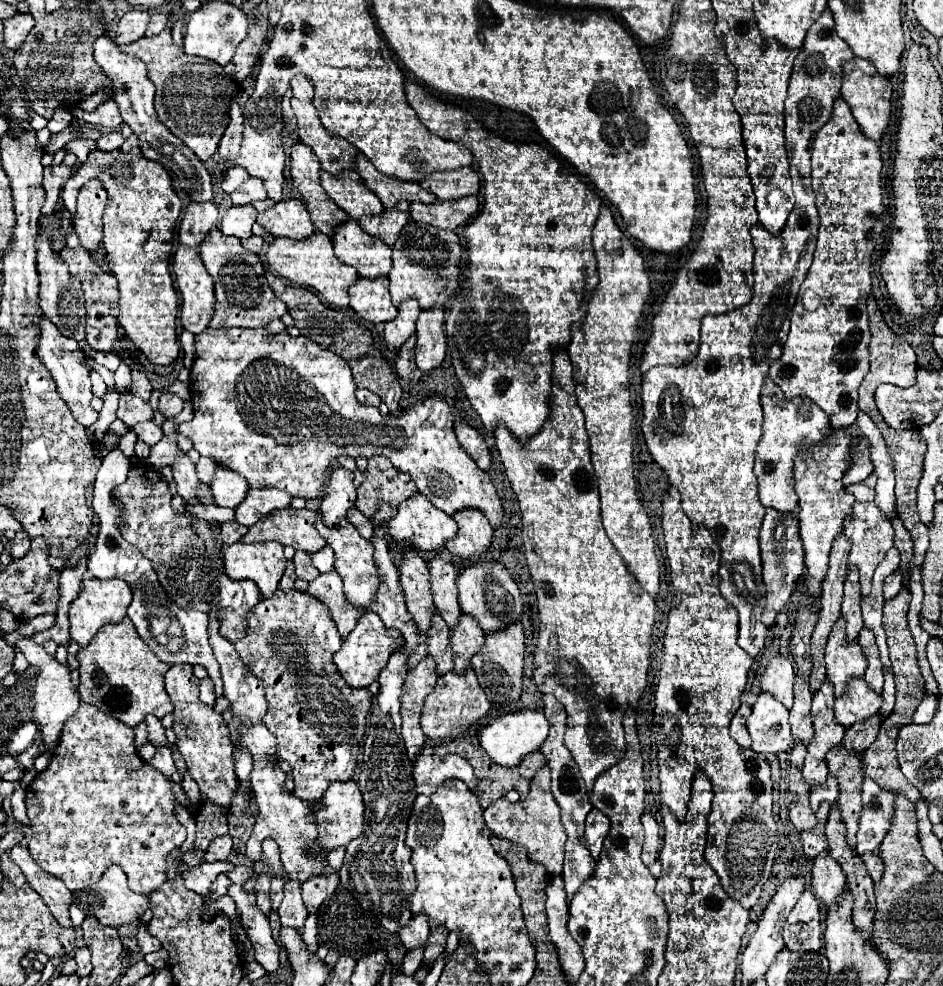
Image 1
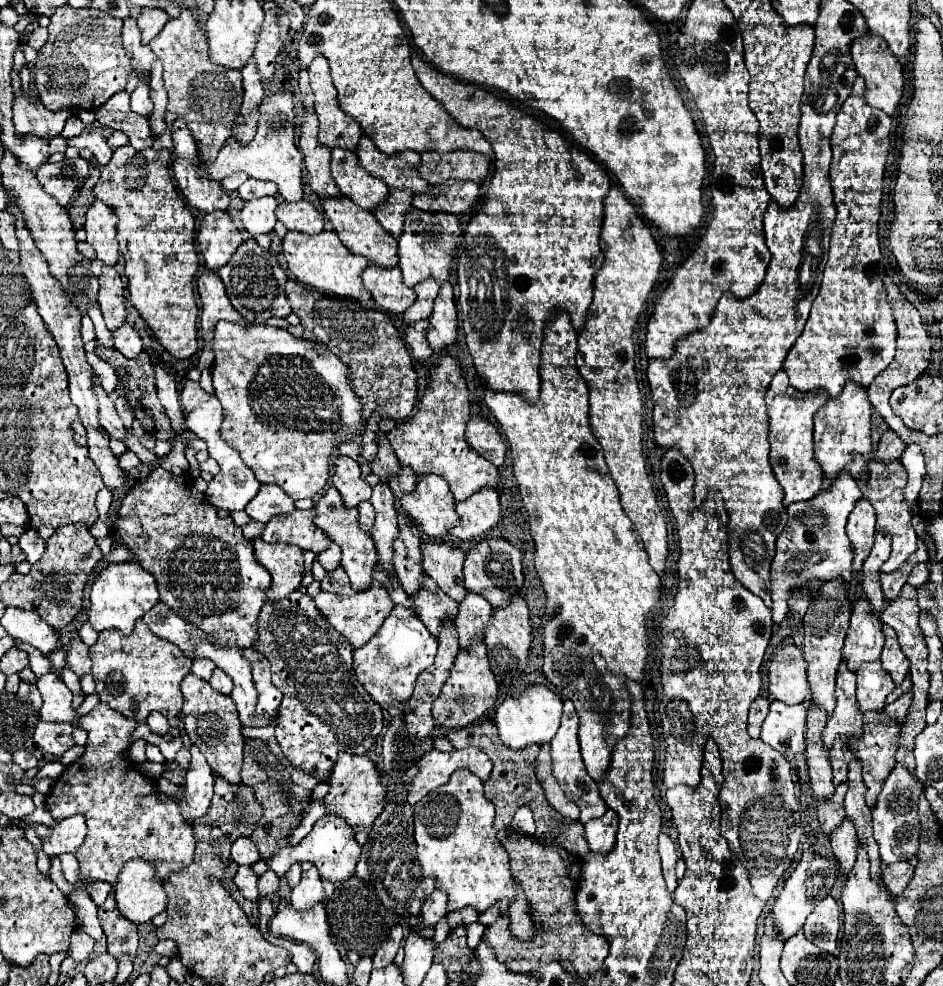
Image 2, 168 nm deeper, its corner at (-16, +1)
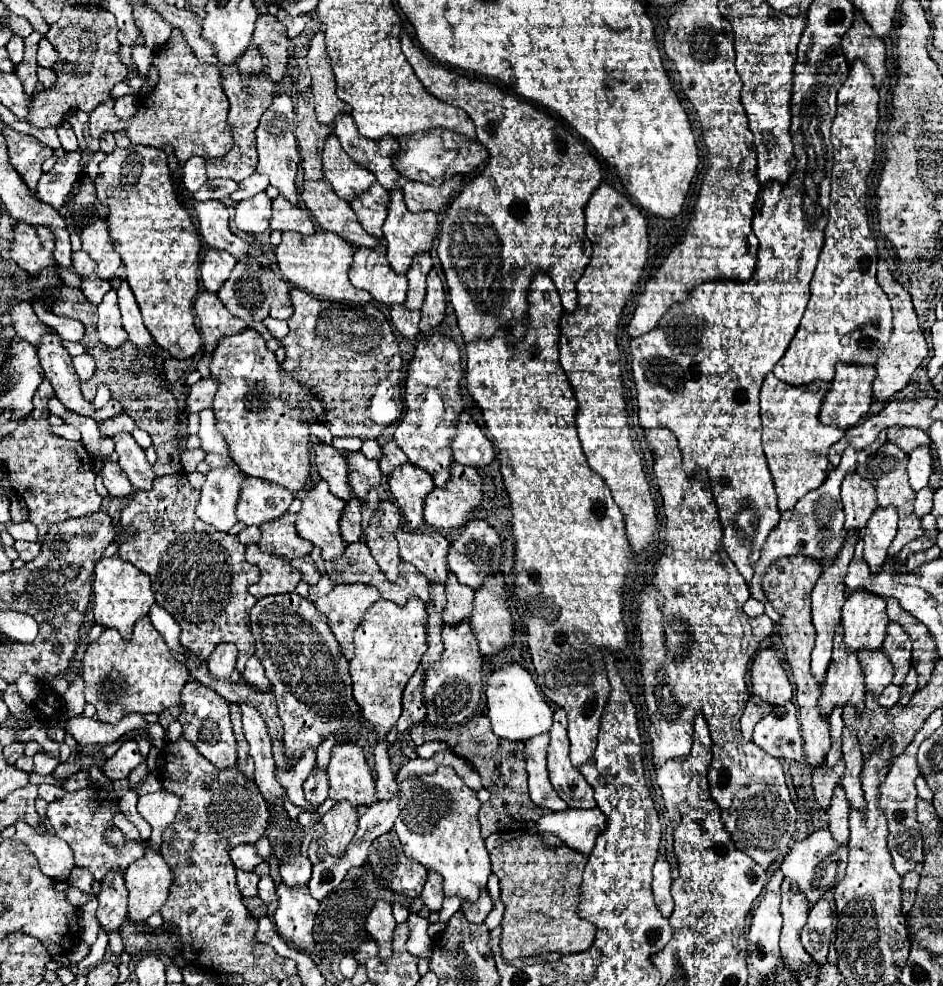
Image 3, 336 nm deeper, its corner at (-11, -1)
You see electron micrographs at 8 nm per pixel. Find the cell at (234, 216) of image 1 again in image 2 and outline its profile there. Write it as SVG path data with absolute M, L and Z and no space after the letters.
M260 197L254 201L246 201L242 209L242 223L250 235L270 233L276 223L274 209L278 207L274 197Z

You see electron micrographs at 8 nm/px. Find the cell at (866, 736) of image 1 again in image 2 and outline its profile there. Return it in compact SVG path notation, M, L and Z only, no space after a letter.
M912 691L904 693L900 699L896 699L896 701L894 701L894 703L890 703L890 705L886 705L886 707L884 707L884 713L892 715L892 719L902 721L902 719L906 717L906 713L908 713L910 703L912 703Z

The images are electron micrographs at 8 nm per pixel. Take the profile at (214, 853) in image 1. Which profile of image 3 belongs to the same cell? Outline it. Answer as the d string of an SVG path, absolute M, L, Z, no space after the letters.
M249 843L233 847L229 855L231 855L233 865L235 865L237 869L243 869L243 871L253 871L253 869L263 861L263 859L259 857L255 845L249 845Z

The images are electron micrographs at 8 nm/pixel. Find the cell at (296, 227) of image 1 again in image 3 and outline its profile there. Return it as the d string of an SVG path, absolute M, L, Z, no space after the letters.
M277 197L273 201L273 215L271 215L271 229L279 231L297 231L301 235L315 233L315 223L311 213L299 205L291 205L285 197Z

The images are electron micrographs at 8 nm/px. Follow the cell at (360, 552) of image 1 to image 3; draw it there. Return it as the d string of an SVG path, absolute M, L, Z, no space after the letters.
M323 479L315 487L305 491L301 495L301 501L303 501L303 507L301 507L299 515L297 515L297 533L303 539L311 541L313 545L321 547L325 561L331 561L331 559L335 561L335 559L343 557L343 553L347 549L347 541L343 541L343 537L339 535L339 517L341 517L347 503L343 499L335 497L333 493L329 493L329 485Z

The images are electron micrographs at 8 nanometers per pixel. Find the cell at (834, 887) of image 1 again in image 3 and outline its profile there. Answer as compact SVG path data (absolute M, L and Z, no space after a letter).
M841 785L835 789L835 795L831 799L831 807L829 807L827 815L829 815L831 835L835 837L835 841L845 845L849 841L849 803L845 799Z

